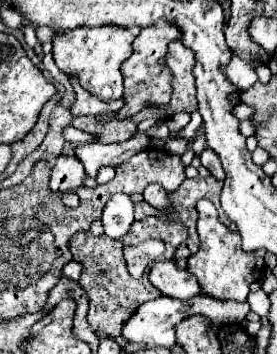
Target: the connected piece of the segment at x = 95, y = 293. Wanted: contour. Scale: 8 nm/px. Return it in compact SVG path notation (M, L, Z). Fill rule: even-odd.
M133 226L133 230L129 230L129 234L125 238L119 238L119 240L113 240L105 234L93 236L91 232L77 232L69 242L69 250L73 254L73 260L83 266L79 284L85 288L85 292L89 296L87 320L95 332L109 336L109 338L121 336L123 322L127 322L127 318L131 318L131 314L143 302L155 300L161 296L155 290L155 286L151 286L149 272L145 272L139 280L135 280L127 274L127 266L123 260L123 246L133 244L137 232L139 232L139 226Z

